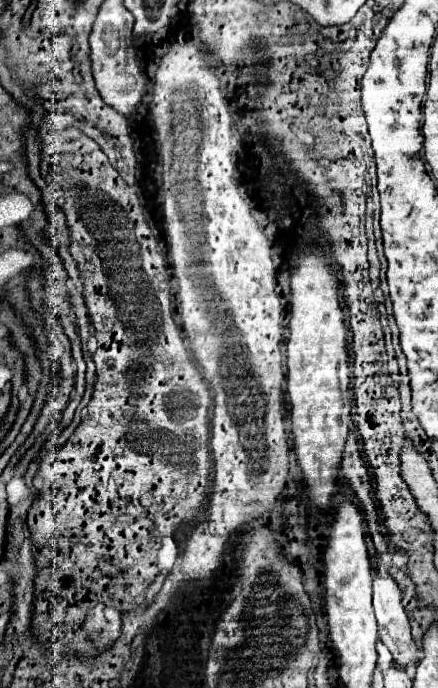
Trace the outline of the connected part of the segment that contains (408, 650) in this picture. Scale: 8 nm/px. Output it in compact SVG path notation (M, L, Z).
M378 555L372 557L372 591L374 591L374 613L376 613L376 621L378 621L384 645L390 649L396 663L410 665L412 659L414 659L416 645L412 643L410 623L408 623L406 611L404 611L404 605L402 605L402 589L398 587L394 577L386 569L380 567L380 557Z

